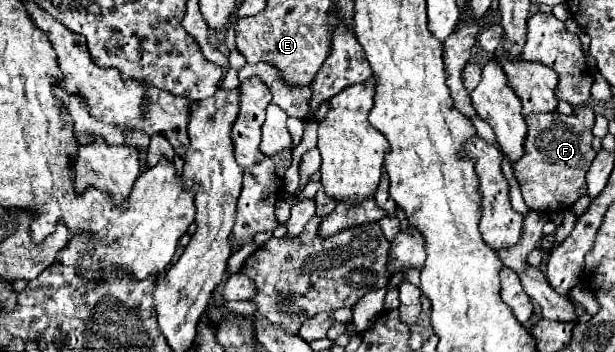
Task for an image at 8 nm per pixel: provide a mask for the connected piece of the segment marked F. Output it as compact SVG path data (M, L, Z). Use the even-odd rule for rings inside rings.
M587 106L575 108L575 116L561 112L553 114L529 114L525 154L515 162L515 176L521 184L521 194L529 210L535 212L559 212L571 208L579 196L587 192L585 172L595 158L591 146L595 114Z

